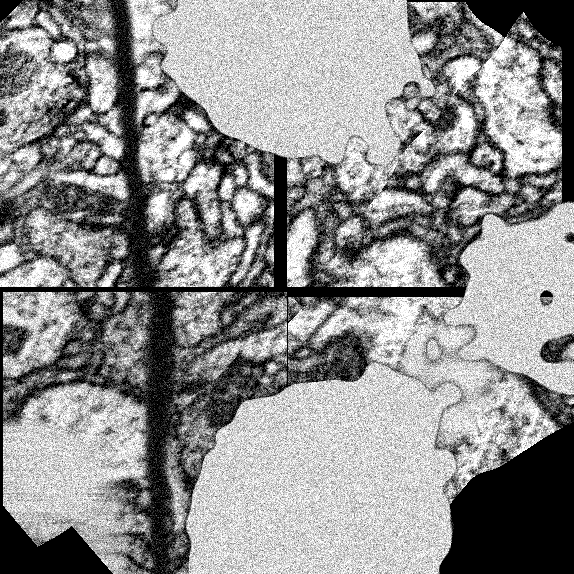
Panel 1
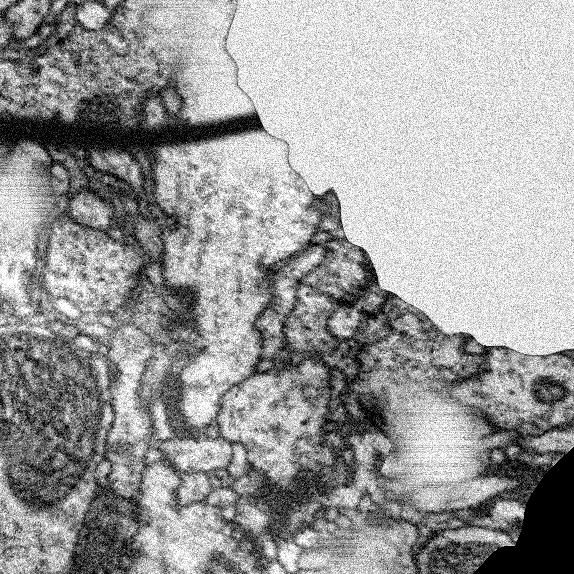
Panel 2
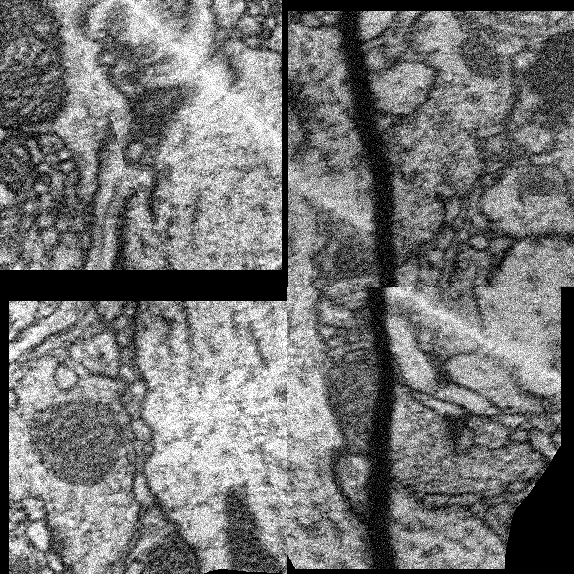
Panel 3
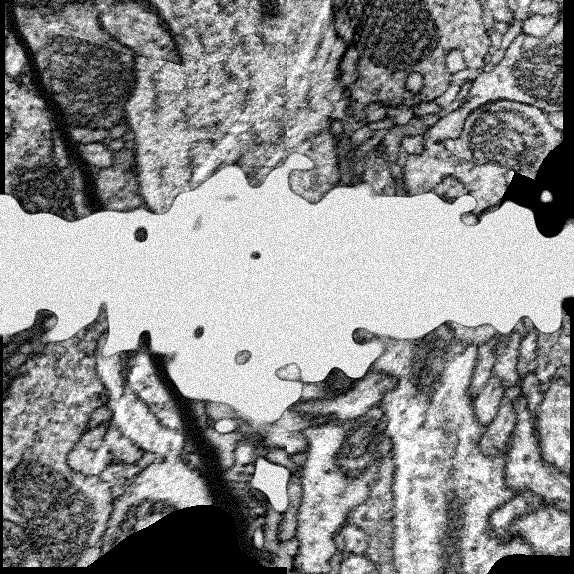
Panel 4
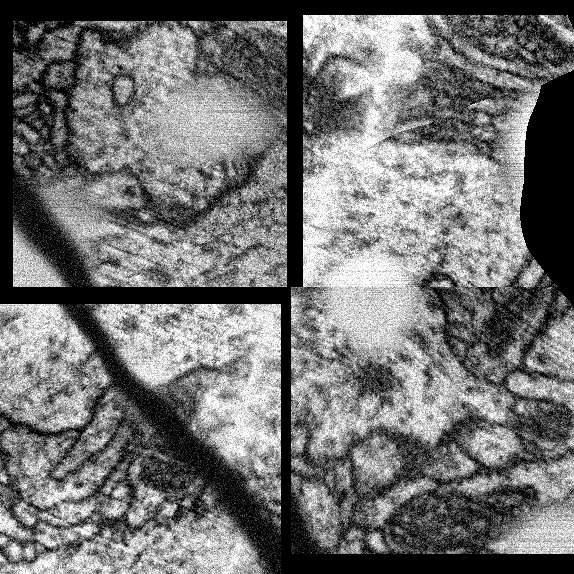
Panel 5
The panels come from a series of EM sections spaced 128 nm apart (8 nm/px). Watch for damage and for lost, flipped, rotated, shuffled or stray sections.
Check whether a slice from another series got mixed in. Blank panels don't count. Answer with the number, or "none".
none

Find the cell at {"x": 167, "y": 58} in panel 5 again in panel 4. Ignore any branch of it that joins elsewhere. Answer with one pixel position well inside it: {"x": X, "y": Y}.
{"x": 498, "y": 149}

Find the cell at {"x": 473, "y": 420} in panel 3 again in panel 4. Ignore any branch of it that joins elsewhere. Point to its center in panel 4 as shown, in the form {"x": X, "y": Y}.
{"x": 35, "y": 200}

